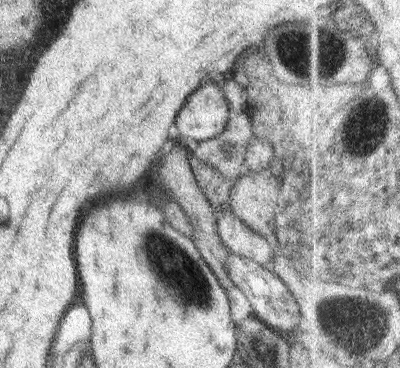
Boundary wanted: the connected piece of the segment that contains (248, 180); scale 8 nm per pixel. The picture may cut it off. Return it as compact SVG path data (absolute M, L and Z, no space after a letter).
M270 166L260 172L248 172L240 176L230 194L230 206L234 214L254 232L262 234L268 240L270 236L274 236L272 224L276 204L268 204L264 198L274 198L278 194L278 184L280 178Z

